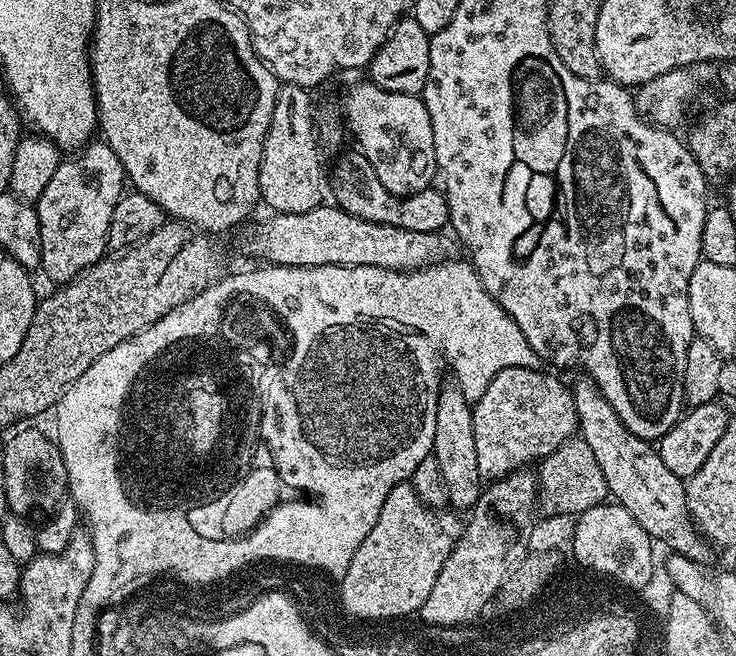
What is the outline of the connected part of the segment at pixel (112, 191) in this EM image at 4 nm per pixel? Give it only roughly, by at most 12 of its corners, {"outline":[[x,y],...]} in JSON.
{"outline":[[109,144],[61,159],[34,201],[57,286],[104,259],[126,192]]}

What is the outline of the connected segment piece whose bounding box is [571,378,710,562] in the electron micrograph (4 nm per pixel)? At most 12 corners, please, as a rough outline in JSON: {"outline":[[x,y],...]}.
{"outline":[[593,380],[571,385],[609,497],[653,541],[704,562],[685,481]]}

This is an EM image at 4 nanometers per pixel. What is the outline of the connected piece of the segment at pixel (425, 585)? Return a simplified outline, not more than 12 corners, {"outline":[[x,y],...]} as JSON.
{"outline":[[394,486],[350,558],[360,622],[419,613],[464,533]]}

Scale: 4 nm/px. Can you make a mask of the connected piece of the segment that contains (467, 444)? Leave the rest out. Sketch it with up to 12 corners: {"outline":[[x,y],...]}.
{"outline":[[455,382],[440,390],[432,454],[453,509],[482,491],[473,405]]}

